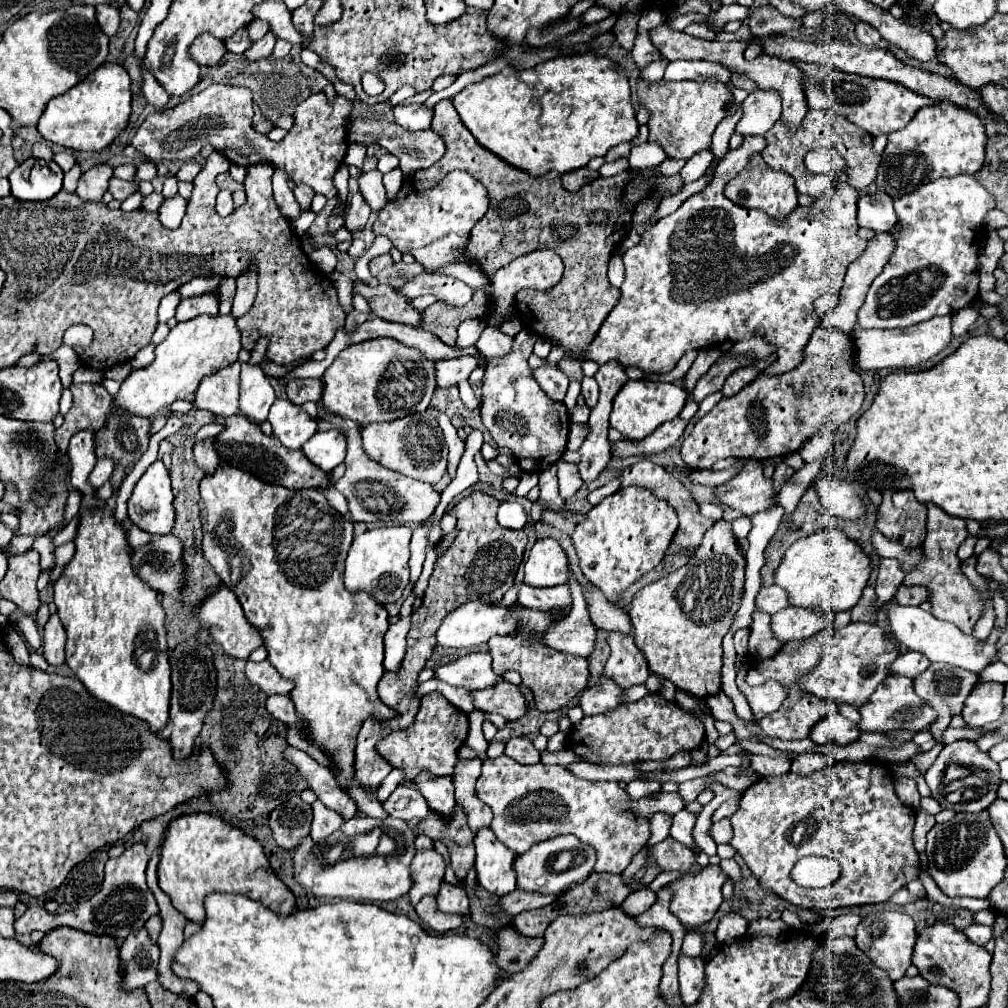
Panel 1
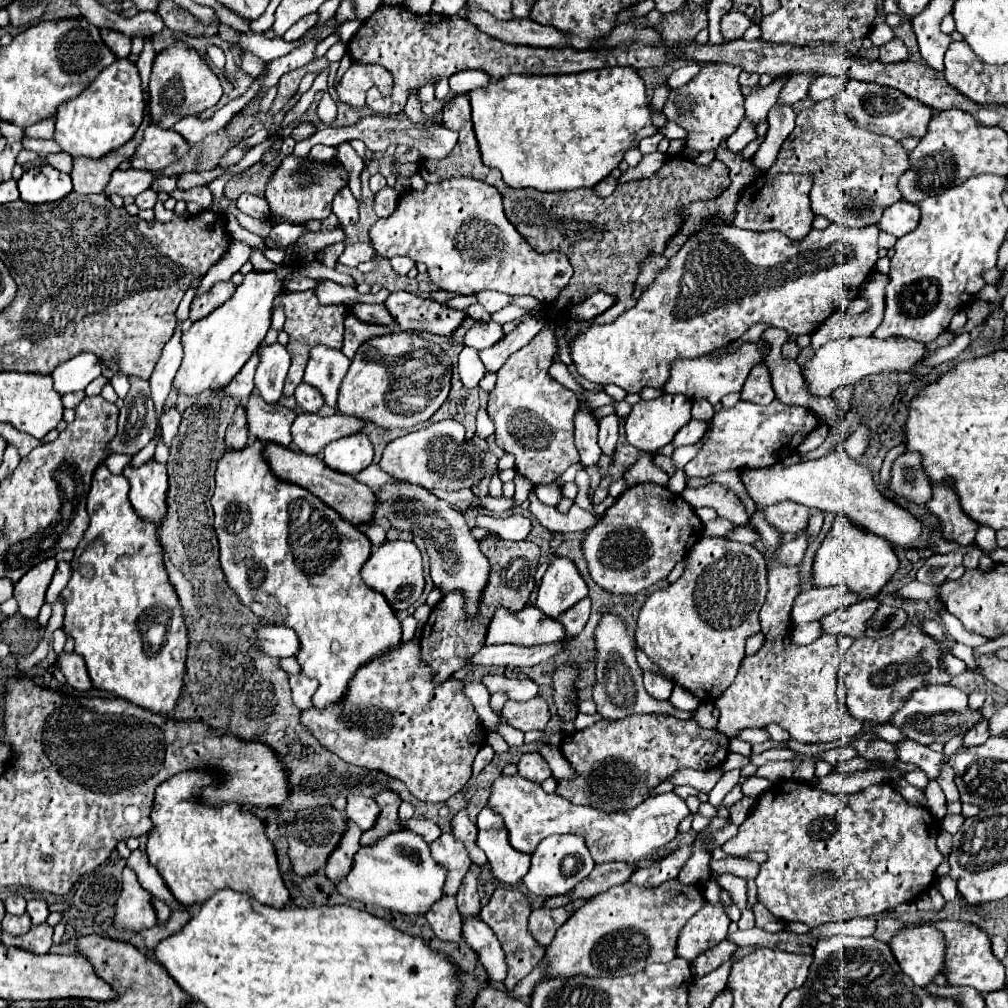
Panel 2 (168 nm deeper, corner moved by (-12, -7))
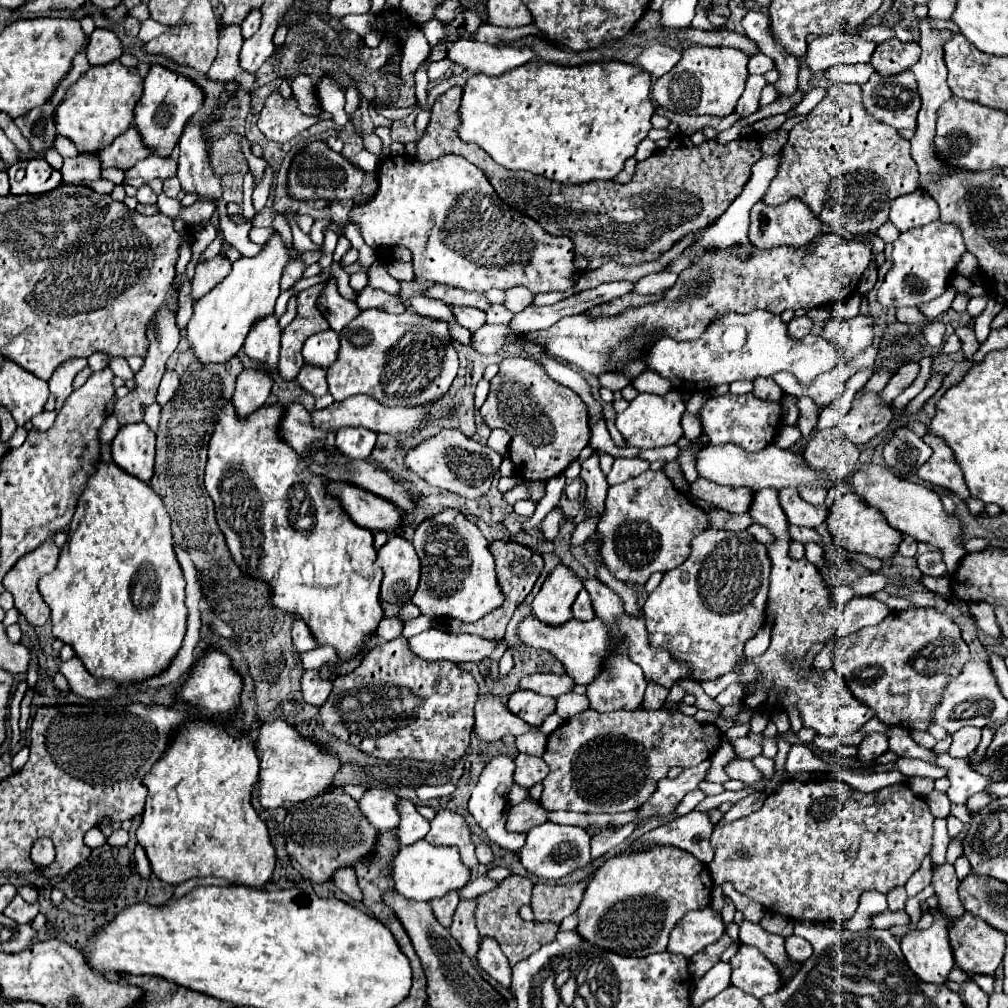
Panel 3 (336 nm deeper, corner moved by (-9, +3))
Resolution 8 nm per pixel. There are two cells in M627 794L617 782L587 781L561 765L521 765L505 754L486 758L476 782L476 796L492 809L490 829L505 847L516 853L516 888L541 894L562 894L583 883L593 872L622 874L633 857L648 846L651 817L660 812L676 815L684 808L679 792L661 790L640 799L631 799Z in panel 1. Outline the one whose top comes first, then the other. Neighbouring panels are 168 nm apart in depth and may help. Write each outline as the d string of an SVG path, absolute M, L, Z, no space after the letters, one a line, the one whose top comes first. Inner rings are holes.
M505 754L497 758L486 758L483 761L482 773L476 782L476 796L492 809L490 829L505 847L516 853L516 856L528 851L534 843L541 840L571 834L595 850L594 872L597 873L622 874L633 857L648 846L651 837L651 817L660 812L676 815L684 808L684 801L679 792L661 790L640 799L631 799L627 794L617 782L587 781L578 778L574 773L570 773L566 766L561 765L544 765L541 762L536 765L521 765Z
M571 834L556 835L534 843L514 861L516 888L541 894L562 894L572 886L583 883L594 872L596 852Z

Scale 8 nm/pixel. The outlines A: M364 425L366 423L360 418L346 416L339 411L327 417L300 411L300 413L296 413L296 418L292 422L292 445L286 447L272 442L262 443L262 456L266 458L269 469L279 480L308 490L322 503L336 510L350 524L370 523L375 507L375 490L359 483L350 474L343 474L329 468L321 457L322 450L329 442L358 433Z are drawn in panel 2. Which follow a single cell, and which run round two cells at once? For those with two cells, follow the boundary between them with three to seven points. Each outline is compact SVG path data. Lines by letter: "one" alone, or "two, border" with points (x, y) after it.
A: two, border (291, 446), (303, 453), (318, 454), (320, 456)

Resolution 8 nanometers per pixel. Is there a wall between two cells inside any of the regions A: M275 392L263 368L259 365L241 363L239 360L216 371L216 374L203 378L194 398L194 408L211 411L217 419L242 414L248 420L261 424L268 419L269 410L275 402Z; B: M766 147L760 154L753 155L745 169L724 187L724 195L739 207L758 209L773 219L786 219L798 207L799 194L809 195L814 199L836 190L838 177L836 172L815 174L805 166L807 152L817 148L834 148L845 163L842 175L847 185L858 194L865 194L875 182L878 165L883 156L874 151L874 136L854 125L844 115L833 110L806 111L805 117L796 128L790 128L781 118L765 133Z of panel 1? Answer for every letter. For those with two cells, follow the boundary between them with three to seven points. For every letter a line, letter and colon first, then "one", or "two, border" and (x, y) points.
A: two, border (243, 363), (239, 370), (238, 404), (241, 413)
B: two, border (760, 153), (762, 158), (772, 168), (783, 170), (795, 181), (795, 187), (799, 193)

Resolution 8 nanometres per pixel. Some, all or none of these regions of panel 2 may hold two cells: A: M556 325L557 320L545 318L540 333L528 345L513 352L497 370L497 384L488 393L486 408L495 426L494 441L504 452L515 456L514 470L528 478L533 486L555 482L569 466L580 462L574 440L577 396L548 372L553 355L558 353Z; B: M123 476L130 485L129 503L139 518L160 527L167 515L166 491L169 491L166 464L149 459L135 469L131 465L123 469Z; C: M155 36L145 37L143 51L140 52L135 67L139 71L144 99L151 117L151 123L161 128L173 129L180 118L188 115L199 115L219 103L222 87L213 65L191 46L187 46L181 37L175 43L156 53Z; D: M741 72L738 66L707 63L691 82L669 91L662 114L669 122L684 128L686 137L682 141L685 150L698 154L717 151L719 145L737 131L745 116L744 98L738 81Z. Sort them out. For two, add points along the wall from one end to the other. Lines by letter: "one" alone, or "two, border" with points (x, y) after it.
A: one
B: one
C: two, border (156, 53), (152, 61), (147, 84), (147, 101)
D: one

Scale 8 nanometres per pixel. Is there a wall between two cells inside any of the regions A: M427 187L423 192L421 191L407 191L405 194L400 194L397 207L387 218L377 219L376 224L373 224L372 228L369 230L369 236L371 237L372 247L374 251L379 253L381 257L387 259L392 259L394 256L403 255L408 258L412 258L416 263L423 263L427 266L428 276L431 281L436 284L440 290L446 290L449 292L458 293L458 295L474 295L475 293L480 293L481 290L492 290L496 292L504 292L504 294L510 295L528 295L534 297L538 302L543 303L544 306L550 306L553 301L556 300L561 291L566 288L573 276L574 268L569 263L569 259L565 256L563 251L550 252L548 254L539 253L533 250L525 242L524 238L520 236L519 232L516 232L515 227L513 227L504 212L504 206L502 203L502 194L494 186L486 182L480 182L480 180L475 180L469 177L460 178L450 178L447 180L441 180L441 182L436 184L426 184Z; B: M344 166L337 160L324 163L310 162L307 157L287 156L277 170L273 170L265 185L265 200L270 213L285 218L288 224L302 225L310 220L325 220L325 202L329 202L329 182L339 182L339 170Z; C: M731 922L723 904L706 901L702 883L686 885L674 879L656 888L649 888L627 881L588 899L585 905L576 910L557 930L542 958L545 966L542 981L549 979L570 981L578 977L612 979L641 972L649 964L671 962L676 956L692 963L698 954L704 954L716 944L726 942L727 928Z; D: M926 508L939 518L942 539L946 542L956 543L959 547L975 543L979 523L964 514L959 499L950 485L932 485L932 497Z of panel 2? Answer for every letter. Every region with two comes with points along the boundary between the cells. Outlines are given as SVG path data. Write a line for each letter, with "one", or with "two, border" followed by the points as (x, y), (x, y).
A: one
B: one
C: two, border (705, 900), (702, 906), (680, 929), (676, 939), (676, 955)
D: one

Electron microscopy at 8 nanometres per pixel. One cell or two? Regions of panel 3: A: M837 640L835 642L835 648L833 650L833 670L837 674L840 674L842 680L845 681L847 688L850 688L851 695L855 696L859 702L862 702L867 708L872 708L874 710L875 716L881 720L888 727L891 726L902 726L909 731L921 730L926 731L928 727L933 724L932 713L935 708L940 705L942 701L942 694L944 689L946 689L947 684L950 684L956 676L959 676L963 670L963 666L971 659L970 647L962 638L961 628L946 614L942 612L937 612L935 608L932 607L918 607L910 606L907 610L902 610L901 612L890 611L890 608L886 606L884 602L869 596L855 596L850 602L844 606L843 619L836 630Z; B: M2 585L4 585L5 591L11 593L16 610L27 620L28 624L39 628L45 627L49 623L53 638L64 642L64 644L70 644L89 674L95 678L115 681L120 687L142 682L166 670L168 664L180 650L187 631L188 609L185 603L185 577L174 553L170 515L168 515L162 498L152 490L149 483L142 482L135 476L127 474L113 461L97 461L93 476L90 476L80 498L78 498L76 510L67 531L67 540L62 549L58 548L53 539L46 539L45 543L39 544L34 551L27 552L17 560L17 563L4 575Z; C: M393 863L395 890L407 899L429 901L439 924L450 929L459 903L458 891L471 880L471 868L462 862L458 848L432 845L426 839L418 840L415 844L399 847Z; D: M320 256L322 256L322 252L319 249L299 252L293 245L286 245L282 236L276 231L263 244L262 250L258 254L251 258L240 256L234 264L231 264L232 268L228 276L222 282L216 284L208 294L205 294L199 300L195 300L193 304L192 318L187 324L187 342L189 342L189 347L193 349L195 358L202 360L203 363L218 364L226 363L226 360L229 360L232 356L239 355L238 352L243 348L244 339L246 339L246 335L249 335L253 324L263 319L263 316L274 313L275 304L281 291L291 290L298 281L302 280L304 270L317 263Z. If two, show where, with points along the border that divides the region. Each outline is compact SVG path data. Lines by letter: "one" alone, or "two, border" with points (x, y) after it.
A: two, border (891, 613), (888, 613), (877, 623), (866, 625), (837, 639)
B: two, border (61, 549), (53, 570), (47, 572), (37, 582), (39, 594), (49, 609), (49, 622)
C: two, border (457, 891), (451, 890), (428, 900)
D: two, border (307, 266), (300, 259), (293, 259), (282, 271), (280, 278), (281, 290)

